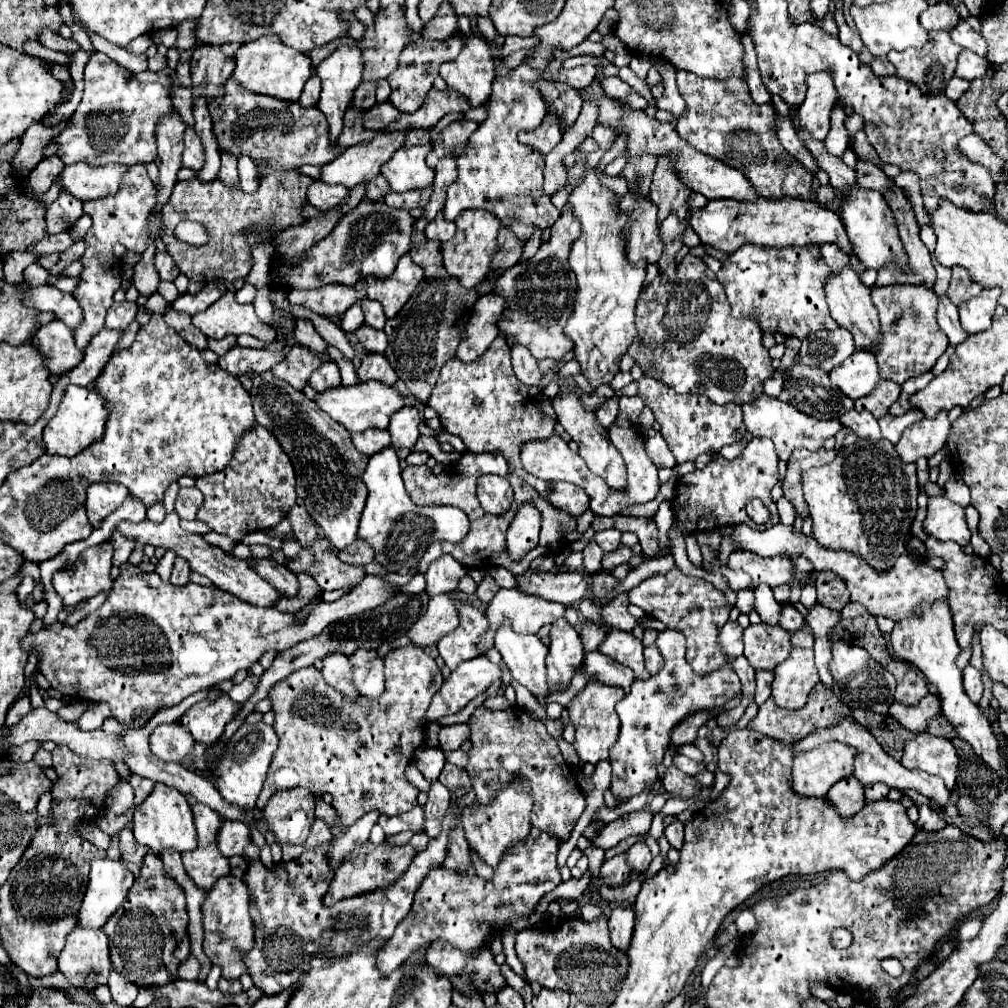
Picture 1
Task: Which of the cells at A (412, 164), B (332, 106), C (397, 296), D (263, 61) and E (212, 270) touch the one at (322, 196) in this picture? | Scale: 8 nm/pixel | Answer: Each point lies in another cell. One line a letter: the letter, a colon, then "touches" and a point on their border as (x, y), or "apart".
A: apart
B: apart
C: apart
D: apart
E: touches (306, 190)

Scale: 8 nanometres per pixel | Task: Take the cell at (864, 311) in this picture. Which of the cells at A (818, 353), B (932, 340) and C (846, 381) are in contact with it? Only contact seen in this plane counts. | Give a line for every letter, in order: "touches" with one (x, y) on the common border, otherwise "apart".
A: touches (851, 334)
B: touches (878, 319)
C: touches (865, 350)

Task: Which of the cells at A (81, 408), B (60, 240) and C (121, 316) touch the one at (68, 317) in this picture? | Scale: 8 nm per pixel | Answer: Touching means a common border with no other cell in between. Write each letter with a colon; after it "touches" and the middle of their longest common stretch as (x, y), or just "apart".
A: apart
B: apart
C: apart

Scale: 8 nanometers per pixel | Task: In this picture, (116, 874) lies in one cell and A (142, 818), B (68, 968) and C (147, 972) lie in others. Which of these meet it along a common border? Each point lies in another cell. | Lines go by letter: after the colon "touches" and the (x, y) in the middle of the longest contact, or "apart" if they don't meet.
A: apart
B: touches (89, 927)
C: touches (121, 905)

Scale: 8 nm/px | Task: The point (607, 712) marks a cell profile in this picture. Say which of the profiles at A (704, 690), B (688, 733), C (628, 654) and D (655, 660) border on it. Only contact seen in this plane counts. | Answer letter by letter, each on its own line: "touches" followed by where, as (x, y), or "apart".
A: touches (619, 726)
B: apart
C: apart
D: apart

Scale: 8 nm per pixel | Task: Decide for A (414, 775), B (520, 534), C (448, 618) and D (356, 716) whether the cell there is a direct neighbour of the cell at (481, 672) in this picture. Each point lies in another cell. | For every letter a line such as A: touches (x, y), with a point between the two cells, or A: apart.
A: apart
B: apart
C: apart
D: touches (431, 701)

